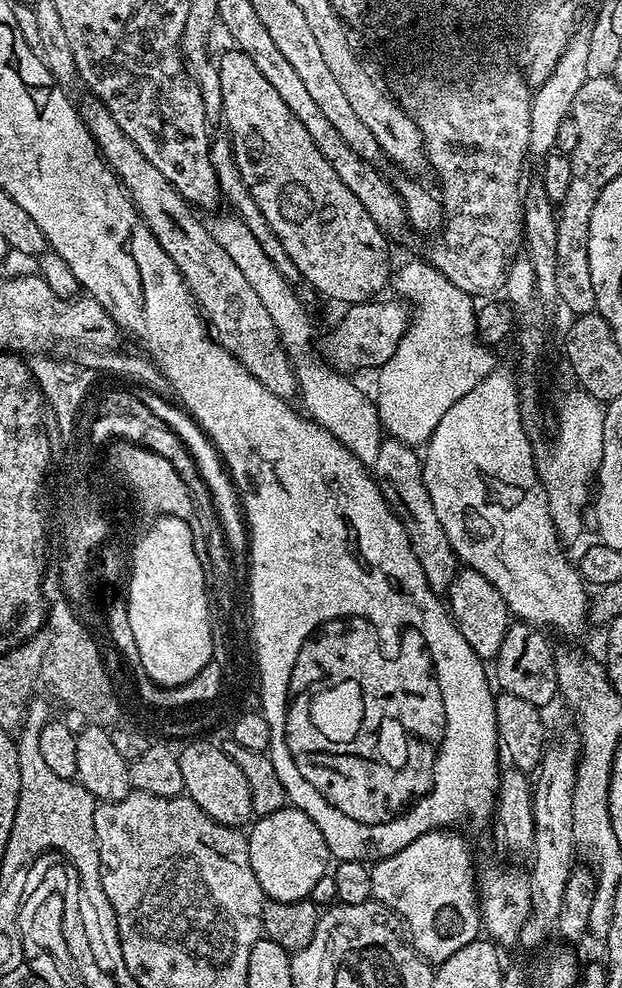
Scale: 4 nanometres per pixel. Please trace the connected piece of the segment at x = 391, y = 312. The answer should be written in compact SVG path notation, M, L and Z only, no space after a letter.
M391 298L385 304L369 302L353 304L340 320L340 325L328 336L324 344L323 359L338 373L356 374L363 368L379 370L398 350L398 342L404 337L410 323L410 312L399 299Z

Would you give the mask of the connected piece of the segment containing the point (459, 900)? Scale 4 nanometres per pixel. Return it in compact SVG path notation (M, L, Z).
M448 830L422 834L414 838L410 846L398 850L393 856L387 856L384 860L375 861L370 868L373 897L378 903L385 904L391 912L396 913L402 924L408 927L407 935L410 937L412 947L429 962L450 958L454 950L462 950L462 946L477 939L482 932L478 868L472 865L472 852L468 849L467 842L460 836L451 836L452 834Z

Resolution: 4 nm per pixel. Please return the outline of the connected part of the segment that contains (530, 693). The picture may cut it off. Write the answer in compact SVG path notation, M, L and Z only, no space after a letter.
M527 622L509 623L506 638L502 638L502 650L498 650L494 661L495 683L500 683L499 687L503 691L537 706L545 706L544 704L550 703L552 699L556 700L558 696L558 678L555 676L555 662L552 657L554 644L543 635L547 636L537 625Z

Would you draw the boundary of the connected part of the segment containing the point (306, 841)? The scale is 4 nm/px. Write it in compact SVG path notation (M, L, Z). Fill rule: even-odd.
M291 806L280 808L269 816L259 817L251 828L252 832L247 833L250 866L265 897L278 902L309 899L313 895L311 892L319 886L324 871L325 876L329 871L330 853L326 838L322 838L322 830L310 822L306 813Z

